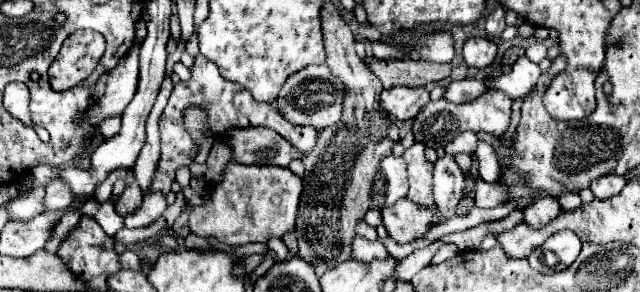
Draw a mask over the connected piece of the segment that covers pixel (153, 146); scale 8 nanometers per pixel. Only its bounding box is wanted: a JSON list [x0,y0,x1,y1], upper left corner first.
[134,76,172,194]

